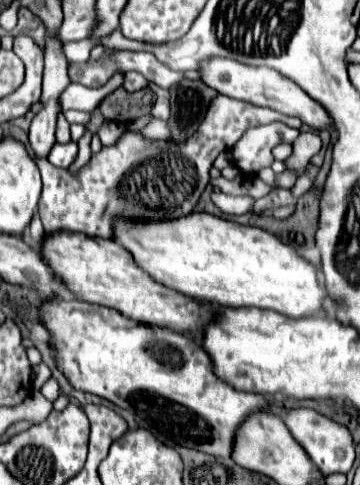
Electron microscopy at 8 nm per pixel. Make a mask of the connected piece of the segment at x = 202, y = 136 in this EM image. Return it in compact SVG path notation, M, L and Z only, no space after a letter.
M216 96L208 108L208 116L200 124L198 132L182 142L168 144L158 140L146 140L140 134L128 132L116 144L104 146L98 154L92 154L90 162L72 176L64 168L52 166L48 160L38 160L42 174L42 198L40 198L40 220L46 232L80 232L86 236L114 238L114 220L122 218L128 222L148 220L176 220L194 210L200 194L208 186L210 168L222 150L230 150L248 128L284 122L290 128L300 128L298 118L288 118L276 110L260 108L228 96Z

